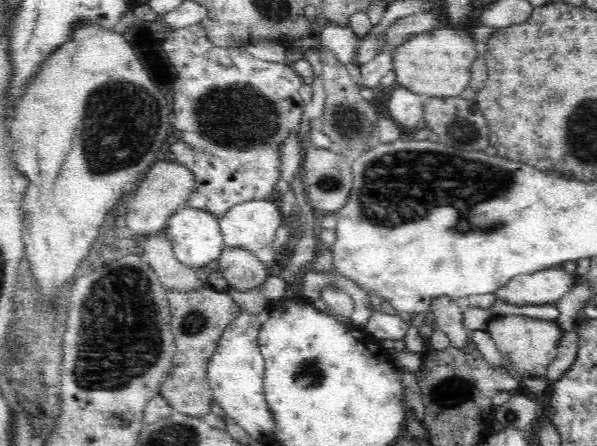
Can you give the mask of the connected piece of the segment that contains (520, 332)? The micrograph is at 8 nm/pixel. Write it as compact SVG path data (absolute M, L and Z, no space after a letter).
M494 316L485 331L492 336L503 358L511 361L509 369L517 376L527 377L547 375L547 367L557 354L558 341L564 332L556 321L524 316Z

